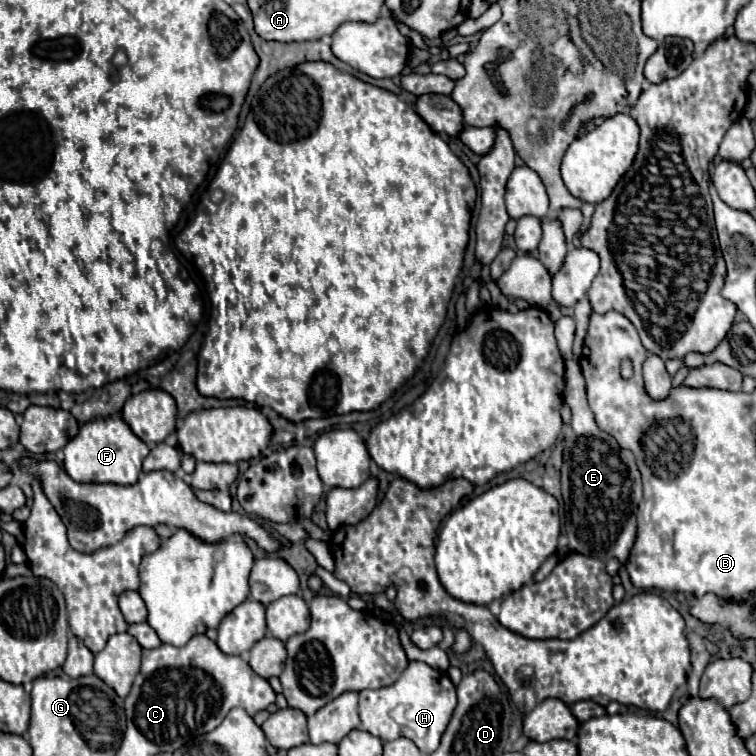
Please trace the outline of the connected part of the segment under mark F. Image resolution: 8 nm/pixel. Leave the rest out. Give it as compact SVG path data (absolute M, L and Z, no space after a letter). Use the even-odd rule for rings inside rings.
M94 419L80 427L80 433L64 447L64 469L78 483L132 485L138 481L148 445L138 439L122 419Z

